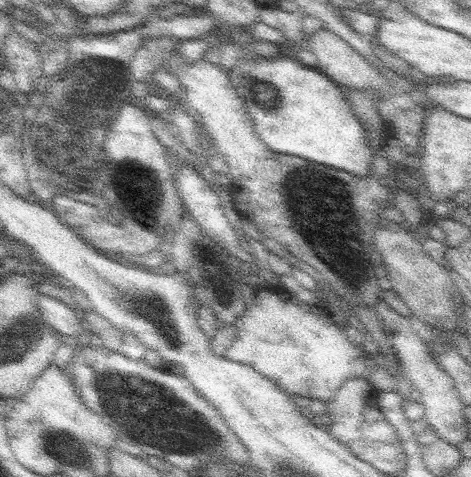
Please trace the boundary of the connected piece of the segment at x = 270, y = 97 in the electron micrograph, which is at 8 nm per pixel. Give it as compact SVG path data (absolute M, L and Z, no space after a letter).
M277 56L237 60L229 78L245 100L255 132L271 152L317 162L357 178L365 178L371 172L371 156L375 154L367 146L367 130L349 106L345 92L327 74L303 66L299 60Z

